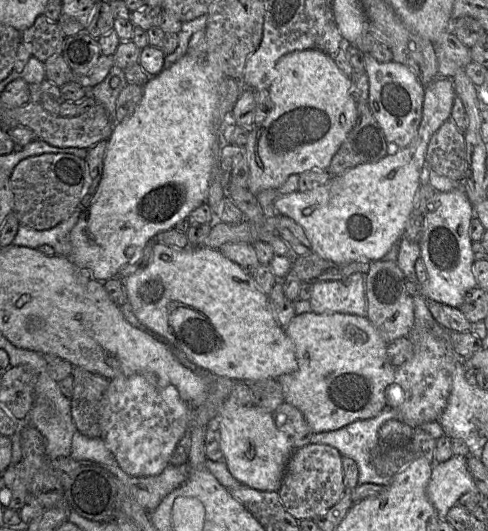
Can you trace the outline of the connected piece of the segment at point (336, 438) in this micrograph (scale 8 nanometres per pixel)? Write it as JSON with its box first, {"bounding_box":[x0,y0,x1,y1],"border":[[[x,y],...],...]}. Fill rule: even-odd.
{"bounding_box":[310,408,400,486],"border":[[[386,408],[372,418],[356,420],[337,430],[316,433],[310,443],[333,446],[342,456],[354,459],[358,464],[358,485],[374,483],[387,486],[392,477],[377,472],[372,463],[373,450],[379,445],[380,427],[388,420],[400,419],[400,415],[385,413]]]}

